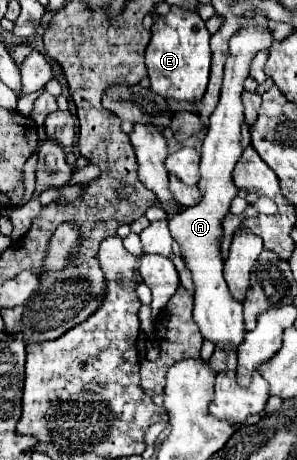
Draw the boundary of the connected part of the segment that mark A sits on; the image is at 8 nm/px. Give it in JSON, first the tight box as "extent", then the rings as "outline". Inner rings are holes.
{"extent":[169,25,273,349],"outline":[[[243,25],[239,33],[235,33],[229,41],[229,59],[225,63],[225,79],[221,89],[221,99],[215,111],[209,117],[207,135],[201,145],[201,179],[199,187],[203,191],[203,199],[187,207],[183,213],[169,215],[169,229],[173,239],[183,249],[183,259],[187,267],[193,273],[195,281],[195,309],[193,309],[193,321],[197,323],[201,335],[211,341],[217,347],[233,347],[237,349],[245,337],[245,325],[243,325],[243,305],[233,301],[227,283],[223,279],[223,259],[219,251],[219,239],[221,239],[221,221],[225,213],[229,211],[231,199],[237,195],[237,187],[233,185],[233,167],[239,161],[243,149],[241,149],[241,123],[243,123],[243,105],[241,105],[241,91],[243,81],[249,75],[251,59],[257,51],[271,47],[273,37],[263,27],[257,25]]]}

